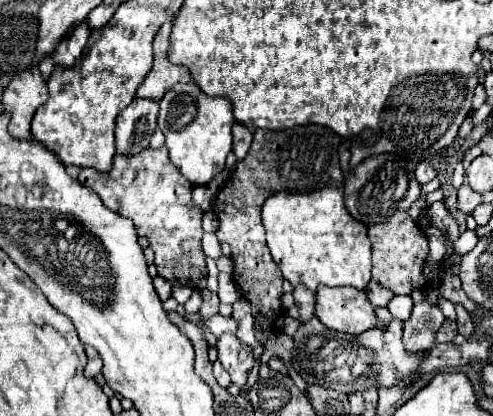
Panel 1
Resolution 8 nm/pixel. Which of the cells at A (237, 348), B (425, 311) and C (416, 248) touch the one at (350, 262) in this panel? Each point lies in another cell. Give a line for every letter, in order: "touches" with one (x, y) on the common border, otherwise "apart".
A: apart
B: apart
C: touches (370, 252)

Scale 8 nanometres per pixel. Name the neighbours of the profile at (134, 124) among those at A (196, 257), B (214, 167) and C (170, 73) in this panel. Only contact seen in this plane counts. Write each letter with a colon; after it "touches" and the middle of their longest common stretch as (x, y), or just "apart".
A: touches (131, 155)
B: touches (157, 114)
C: touches (147, 98)

